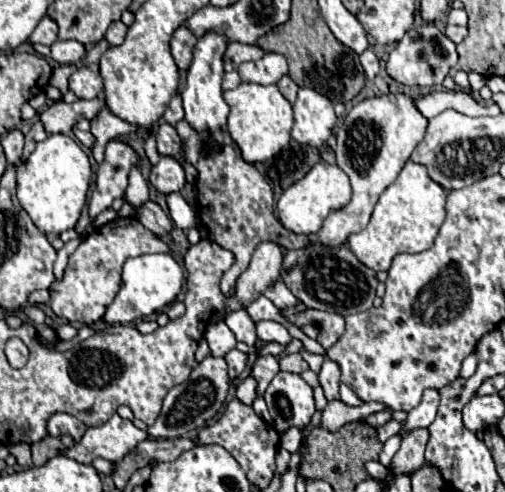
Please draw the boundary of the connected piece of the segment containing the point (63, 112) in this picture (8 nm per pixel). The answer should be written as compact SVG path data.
M94 98L94 100L78 100L74 104L66 104L66 102L54 102L50 104L46 110L40 112L40 122L44 124L44 130L48 134L66 134L70 132L82 118L92 120L100 108L104 106L102 98Z

